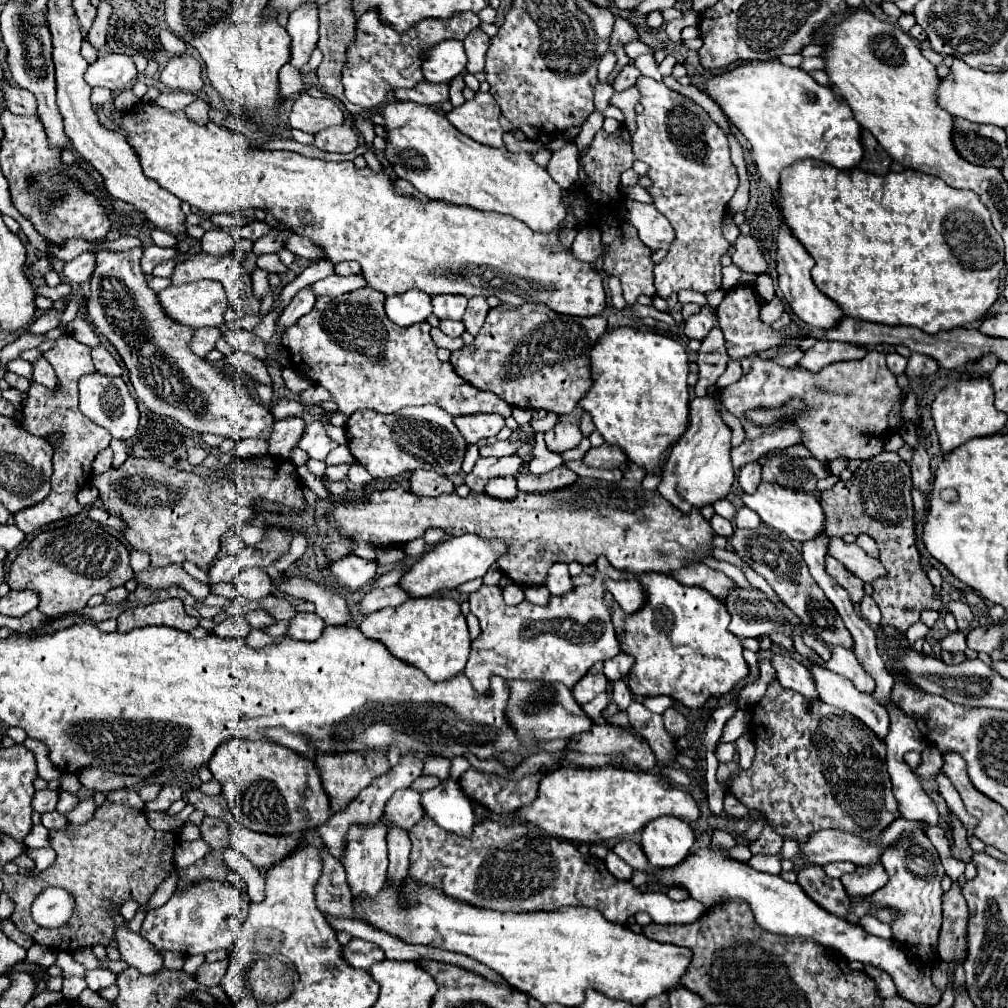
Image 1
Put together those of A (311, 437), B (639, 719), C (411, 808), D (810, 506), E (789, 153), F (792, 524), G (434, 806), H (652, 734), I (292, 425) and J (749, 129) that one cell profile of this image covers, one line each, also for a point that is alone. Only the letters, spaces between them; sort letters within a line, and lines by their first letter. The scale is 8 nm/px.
A
B H
C
D F
E J
G
I

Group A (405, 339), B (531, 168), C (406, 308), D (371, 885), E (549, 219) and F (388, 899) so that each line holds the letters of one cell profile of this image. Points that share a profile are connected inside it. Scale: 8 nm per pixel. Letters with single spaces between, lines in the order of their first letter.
A
B E
C
D
F

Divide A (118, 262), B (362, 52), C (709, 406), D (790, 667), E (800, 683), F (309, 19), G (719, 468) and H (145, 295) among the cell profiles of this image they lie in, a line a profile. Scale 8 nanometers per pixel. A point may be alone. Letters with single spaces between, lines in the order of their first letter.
A H
B
C G
D E
F

